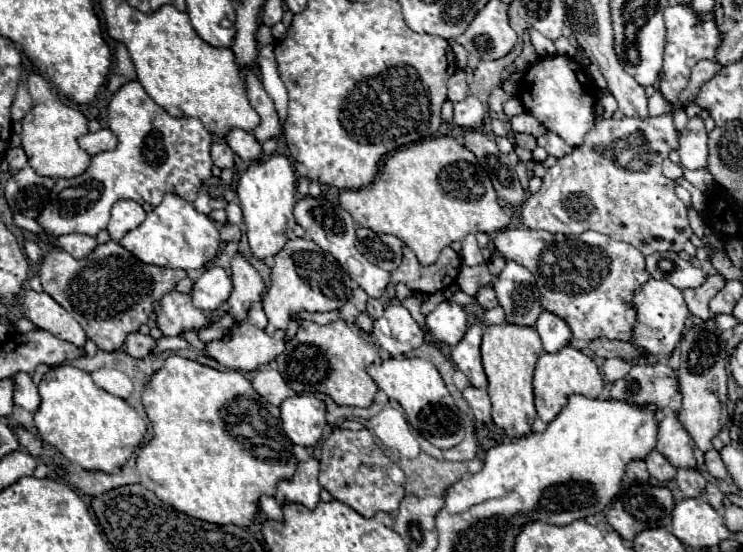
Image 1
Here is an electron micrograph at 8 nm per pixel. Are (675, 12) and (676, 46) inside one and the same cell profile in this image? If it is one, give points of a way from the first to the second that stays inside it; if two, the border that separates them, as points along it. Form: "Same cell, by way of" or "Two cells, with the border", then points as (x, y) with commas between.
Same cell, by way of (686, 24)

